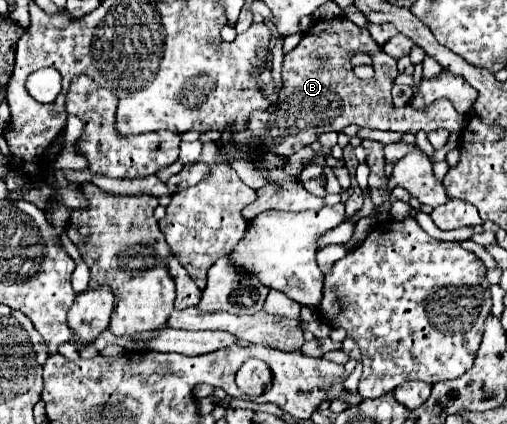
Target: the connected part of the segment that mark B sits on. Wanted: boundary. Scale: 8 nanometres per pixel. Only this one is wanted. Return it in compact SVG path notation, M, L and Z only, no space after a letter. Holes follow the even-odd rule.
M336 17L332 21L316 21L302 37L296 49L286 53L282 65L284 87L278 91L278 99L266 113L254 113L248 129L244 133L232 135L228 145L220 145L226 153L220 159L242 159L242 155L254 157L258 147L262 151L272 151L282 157L290 157L298 149L314 143L320 133L342 131L348 125L416 133L416 131L436 131L446 129L450 133L460 133L466 125L466 115L460 115L448 99L434 101L424 111L414 111L414 107L394 107L392 105L392 81L398 75L396 59L384 53L384 49L368 35L366 27L358 27L346 17ZM356 53L368 53L376 75L368 81L358 79L352 71L350 59ZM318 57L328 57L326 63L318 63Z

